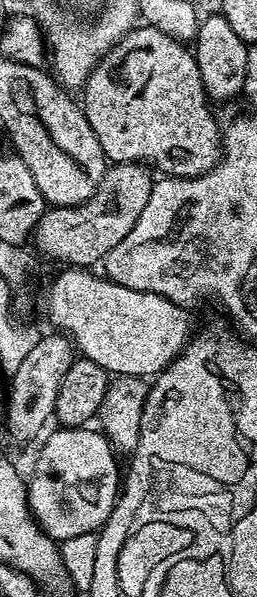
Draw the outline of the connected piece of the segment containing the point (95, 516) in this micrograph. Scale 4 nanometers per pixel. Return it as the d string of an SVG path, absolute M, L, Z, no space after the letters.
M54 428L54 431L51 429L45 435L46 443L38 450L34 471L28 474L26 495L30 501L30 510L44 533L59 544L70 542L73 538L82 538L85 534L93 535L101 530L120 493L119 459L106 435L97 429L90 429L94 428Z

